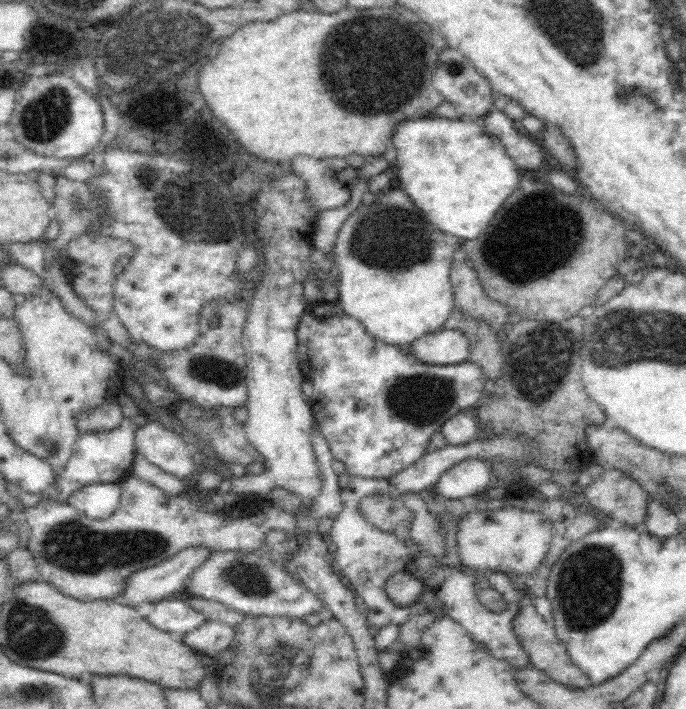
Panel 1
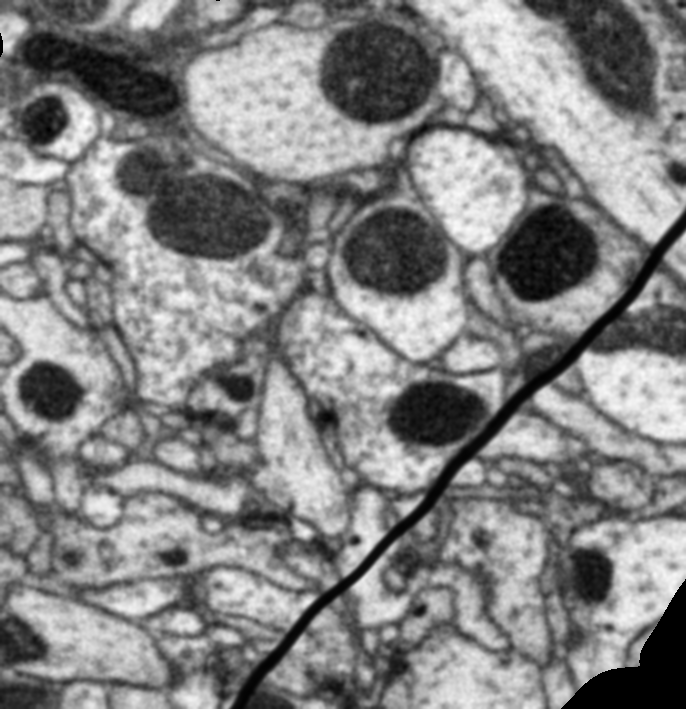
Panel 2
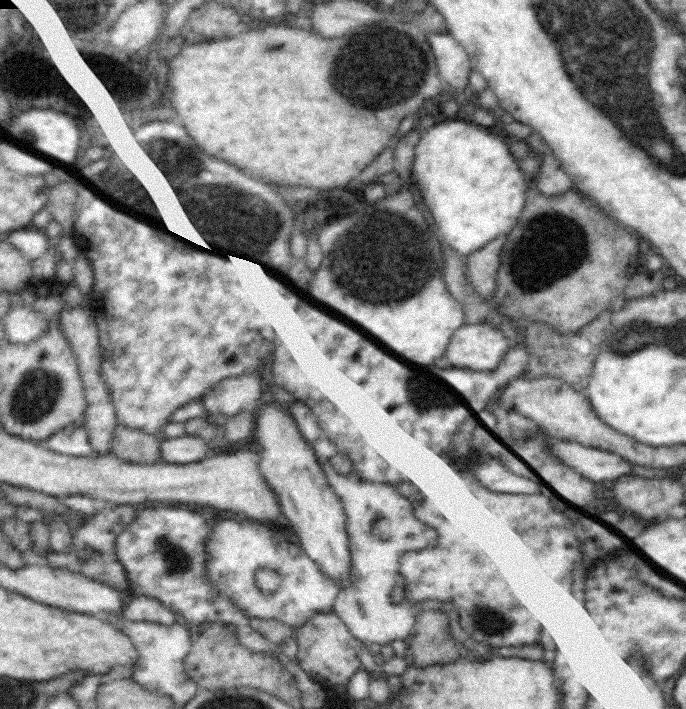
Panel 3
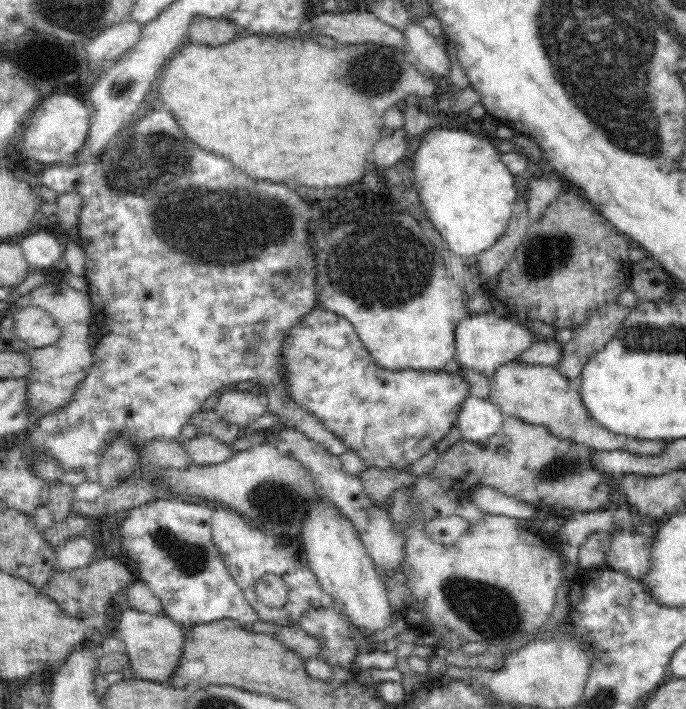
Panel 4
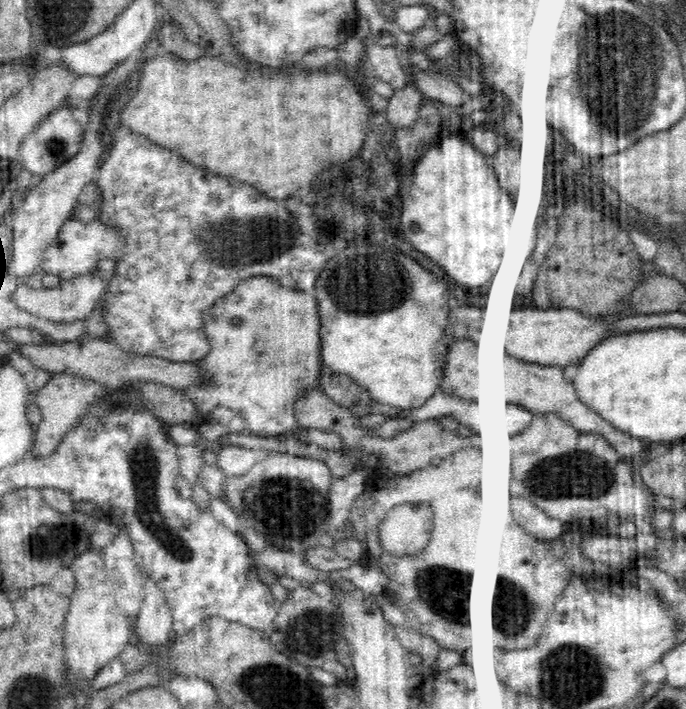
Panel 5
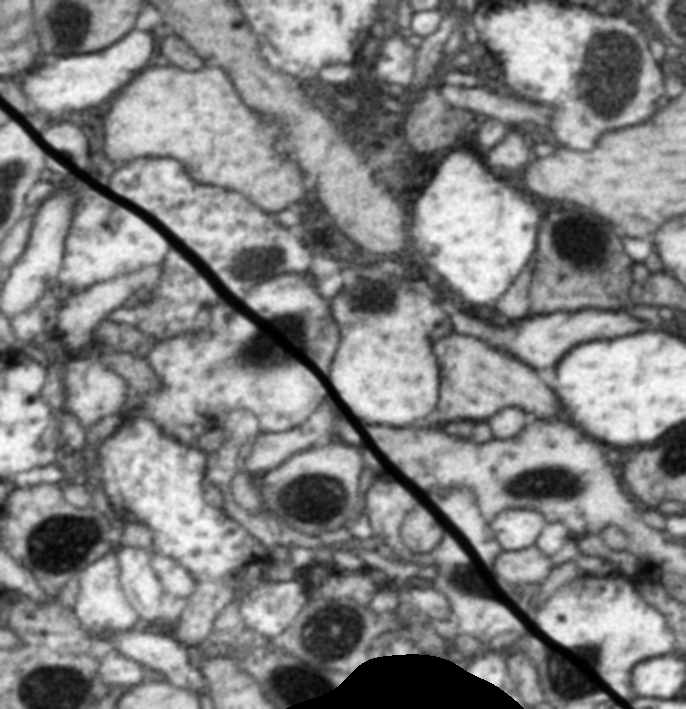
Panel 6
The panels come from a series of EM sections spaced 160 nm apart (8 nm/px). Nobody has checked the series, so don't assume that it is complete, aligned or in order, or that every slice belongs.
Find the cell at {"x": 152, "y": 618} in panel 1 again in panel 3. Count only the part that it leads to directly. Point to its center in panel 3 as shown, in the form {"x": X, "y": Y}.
{"x": 141, "y": 608}

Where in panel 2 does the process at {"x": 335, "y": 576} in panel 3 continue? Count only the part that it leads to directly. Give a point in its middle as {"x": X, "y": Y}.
{"x": 298, "y": 477}

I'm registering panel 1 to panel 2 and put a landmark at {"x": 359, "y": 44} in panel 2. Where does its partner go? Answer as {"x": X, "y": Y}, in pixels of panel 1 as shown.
{"x": 356, "y": 41}

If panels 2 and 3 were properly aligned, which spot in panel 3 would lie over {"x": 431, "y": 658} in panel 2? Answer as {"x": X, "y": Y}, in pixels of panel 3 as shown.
{"x": 428, "y": 669}

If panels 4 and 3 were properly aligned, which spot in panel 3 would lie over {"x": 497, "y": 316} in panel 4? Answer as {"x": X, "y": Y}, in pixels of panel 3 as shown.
{"x": 499, "y": 319}

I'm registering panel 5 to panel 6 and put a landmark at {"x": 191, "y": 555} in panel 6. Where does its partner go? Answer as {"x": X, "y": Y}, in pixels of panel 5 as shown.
{"x": 177, "y": 559}

